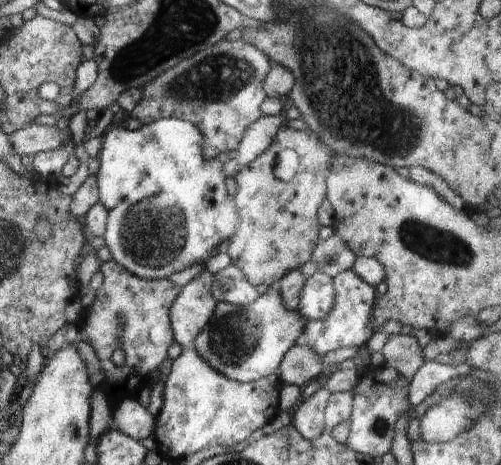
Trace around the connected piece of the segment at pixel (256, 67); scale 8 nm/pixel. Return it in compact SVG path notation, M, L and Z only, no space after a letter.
M224 37L211 47L198 51L195 55L179 61L178 65L160 73L154 81L143 87L142 99L131 112L132 119L138 119L142 125L153 123L161 118L176 118L188 121L202 135L202 155L205 160L215 160L222 152L238 150L246 129L257 121L262 113L260 107L266 99L264 79L270 72L270 59L254 43L246 39L230 40Z

